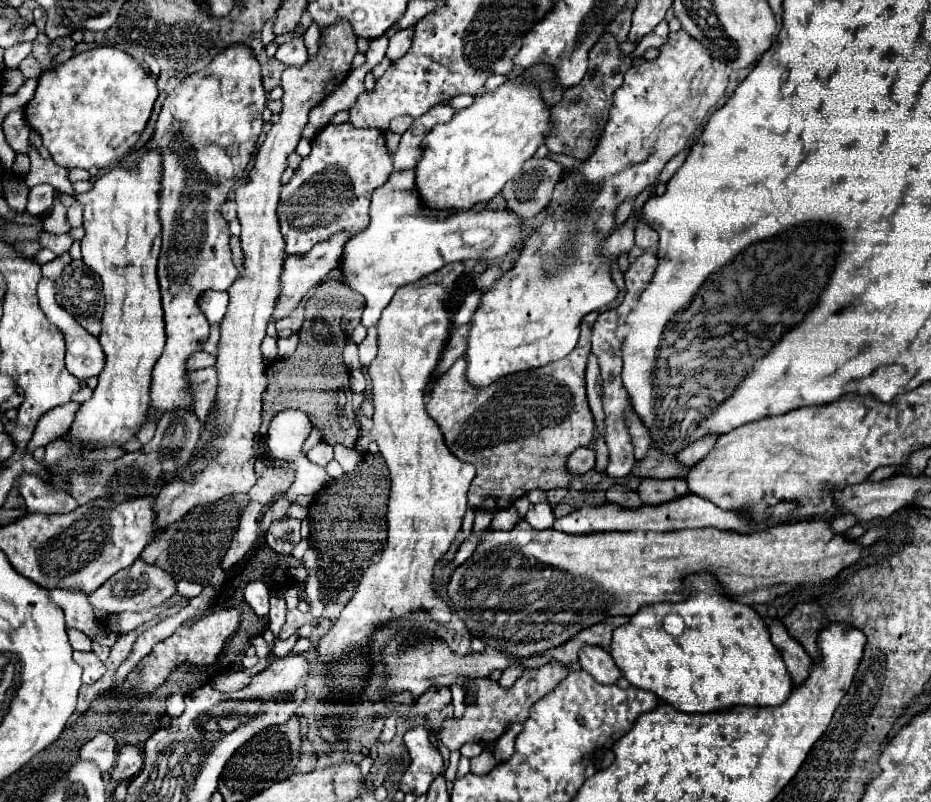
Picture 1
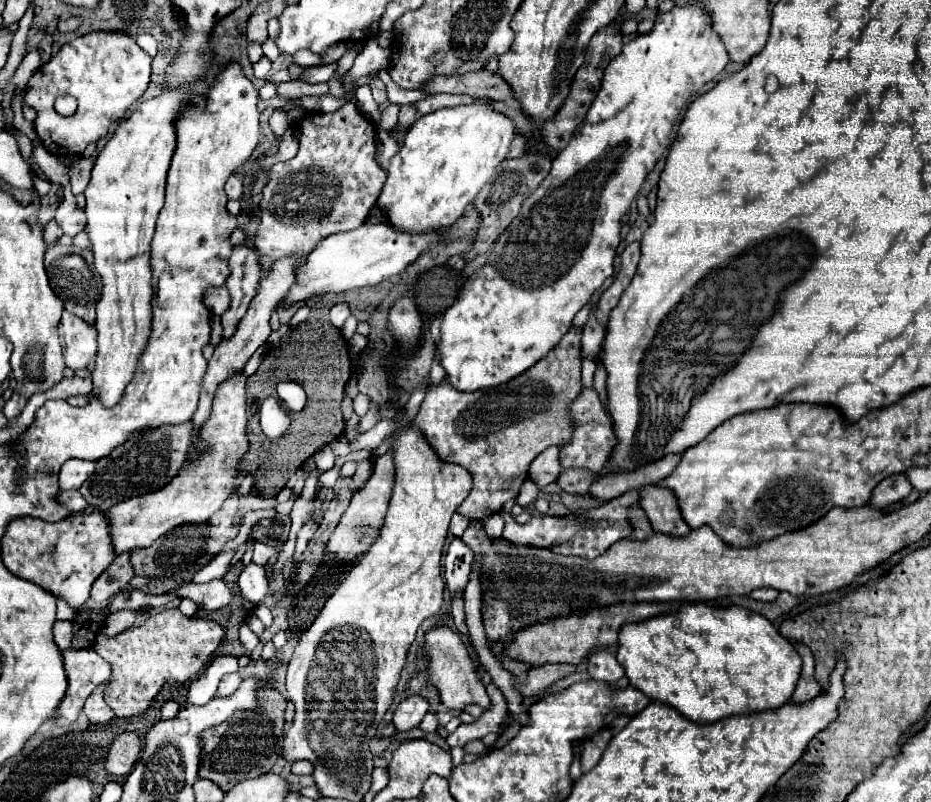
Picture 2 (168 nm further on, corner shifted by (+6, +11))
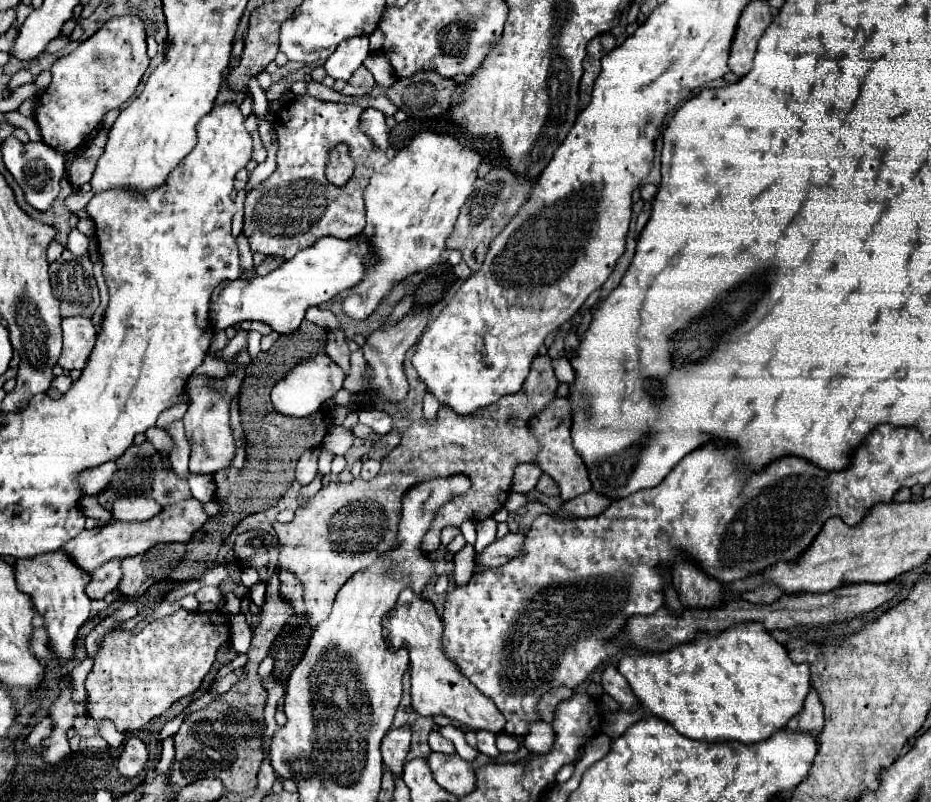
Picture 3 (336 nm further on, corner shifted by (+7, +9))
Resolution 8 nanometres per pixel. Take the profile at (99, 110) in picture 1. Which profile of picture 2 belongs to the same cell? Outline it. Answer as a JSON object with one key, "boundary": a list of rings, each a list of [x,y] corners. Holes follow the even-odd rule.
{"boundary":[[[89,33],[83,37],[73,39],[71,43],[65,43],[55,57],[51,57],[49,63],[41,65],[35,75],[27,83],[25,91],[25,103],[37,111],[35,119],[35,131],[39,135],[39,141],[43,147],[57,155],[81,155],[89,143],[97,143],[103,137],[107,137],[109,127],[115,125],[125,111],[147,91],[151,77],[151,57],[131,39],[123,37],[123,33]],[[63,95],[73,95],[77,99],[77,111],[69,117],[63,117],[55,111],[55,101]]]}

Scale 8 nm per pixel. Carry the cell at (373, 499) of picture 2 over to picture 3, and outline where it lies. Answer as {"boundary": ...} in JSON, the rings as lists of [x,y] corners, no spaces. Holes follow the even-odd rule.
{"boundary":[[[540,355],[532,361],[530,375],[526,377],[522,391],[502,397],[498,403],[478,411],[478,415],[454,415],[448,407],[440,407],[438,419],[434,425],[428,421],[412,423],[402,437],[402,443],[392,449],[392,453],[382,461],[380,473],[370,479],[352,479],[348,483],[332,479],[328,485],[324,485],[314,497],[308,497],[302,507],[298,507],[296,517],[290,523],[274,523],[274,529],[278,533],[282,551],[278,557],[278,577],[280,577],[280,597],[286,599],[294,615],[306,615],[310,617],[310,627],[314,629],[322,619],[328,619],[332,611],[332,603],[342,589],[342,585],[356,573],[372,567],[372,563],[398,547],[398,519],[402,513],[402,497],[408,493],[408,489],[428,481],[428,479],[438,479],[438,477],[452,477],[452,475],[466,475],[472,481],[472,487],[464,495],[456,495],[450,501],[446,501],[434,515],[432,527],[428,533],[422,537],[422,551],[426,555],[434,553],[440,547],[440,531],[444,525],[460,527],[464,519],[472,521],[482,521],[492,517],[494,511],[498,511],[506,495],[510,493],[512,485],[512,475],[518,463],[534,461],[534,455],[538,451],[538,441],[530,435],[528,421],[544,409],[550,401],[554,401],[554,393],[558,387],[558,379],[554,377],[552,371],[552,359],[548,355]]]}

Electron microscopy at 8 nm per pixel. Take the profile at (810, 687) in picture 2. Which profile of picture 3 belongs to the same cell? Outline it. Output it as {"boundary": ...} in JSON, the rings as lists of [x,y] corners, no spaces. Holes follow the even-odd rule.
{"boundary":[[[812,689],[808,693],[808,697],[806,697],[804,709],[794,719],[790,719],[786,729],[788,731],[810,733],[810,735],[814,735],[818,739],[820,733],[822,733],[822,727],[824,727],[824,709],[822,709],[822,703],[818,699],[818,693]]]}

